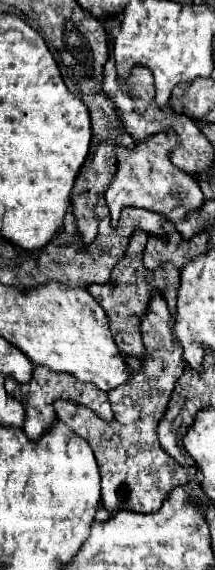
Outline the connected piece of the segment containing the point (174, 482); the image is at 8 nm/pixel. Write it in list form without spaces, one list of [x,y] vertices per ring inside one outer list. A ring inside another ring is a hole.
[[[159,294],[151,298],[147,314],[141,322],[141,332],[143,344],[147,348],[147,354],[143,358],[143,372],[133,374],[127,386],[111,390],[115,424],[105,424],[89,408],[83,408],[79,404],[75,406],[75,402],[57,400],[53,404],[57,420],[67,424],[71,432],[81,436],[93,448],[101,470],[103,506],[109,516],[115,516],[119,510],[155,512],[173,488],[185,486],[197,474],[195,468],[181,468],[177,462],[173,462],[171,456],[167,456],[167,452],[161,448],[157,438],[157,424],[165,416],[173,388],[187,368],[183,348],[171,334],[171,314]]]

